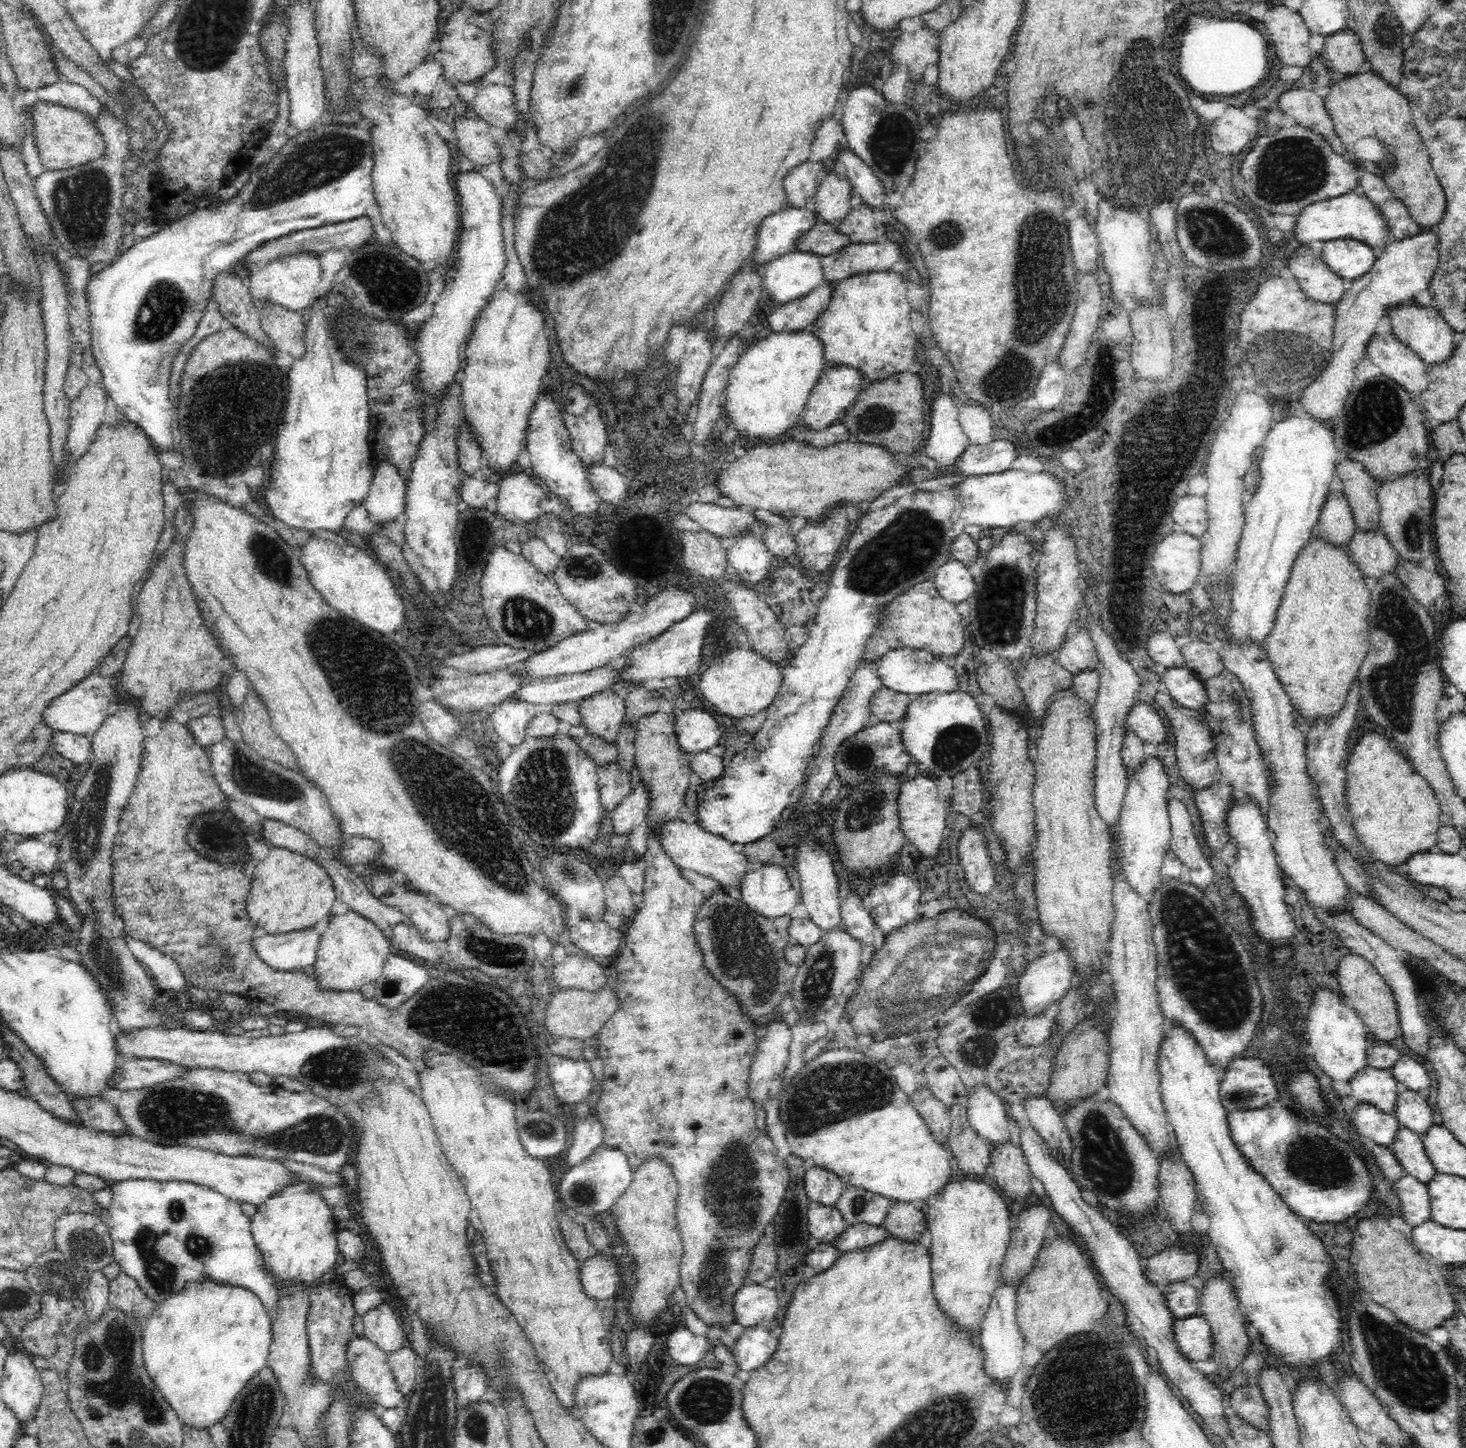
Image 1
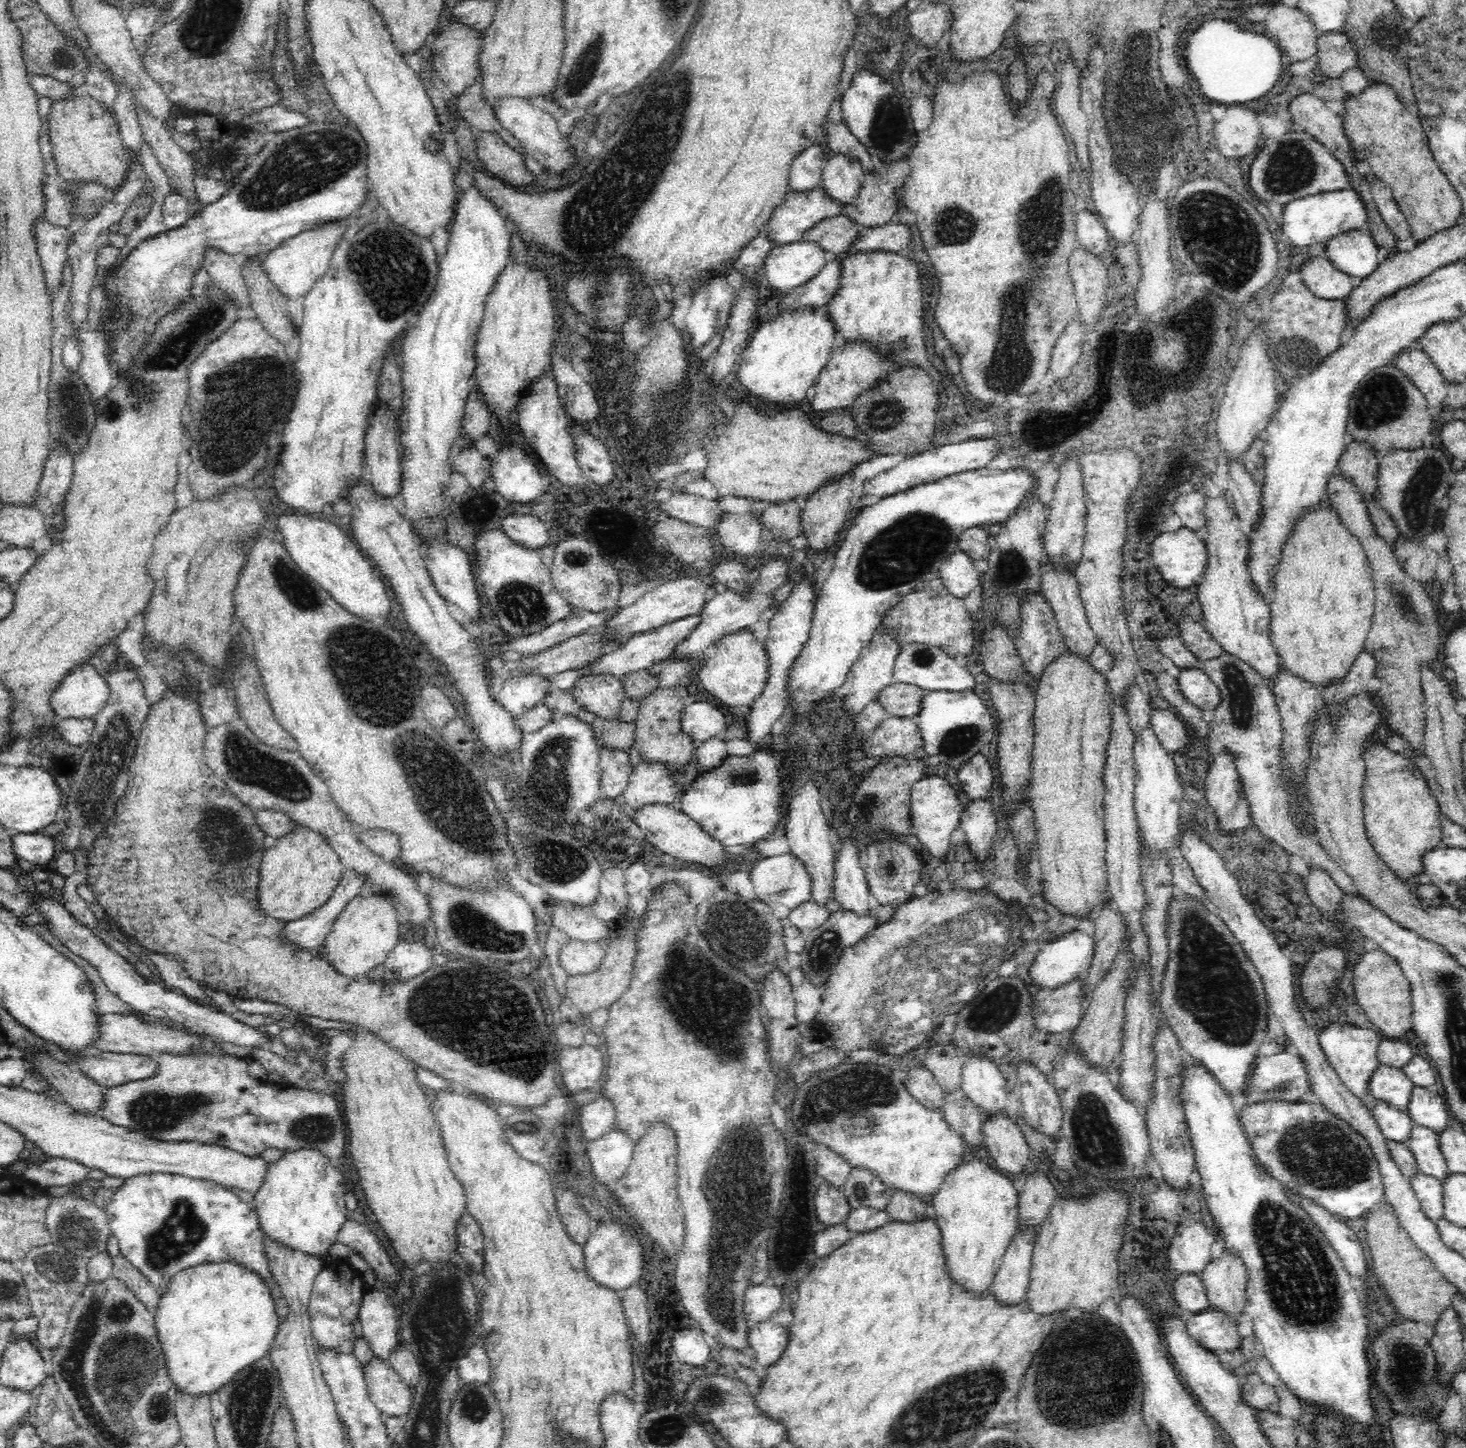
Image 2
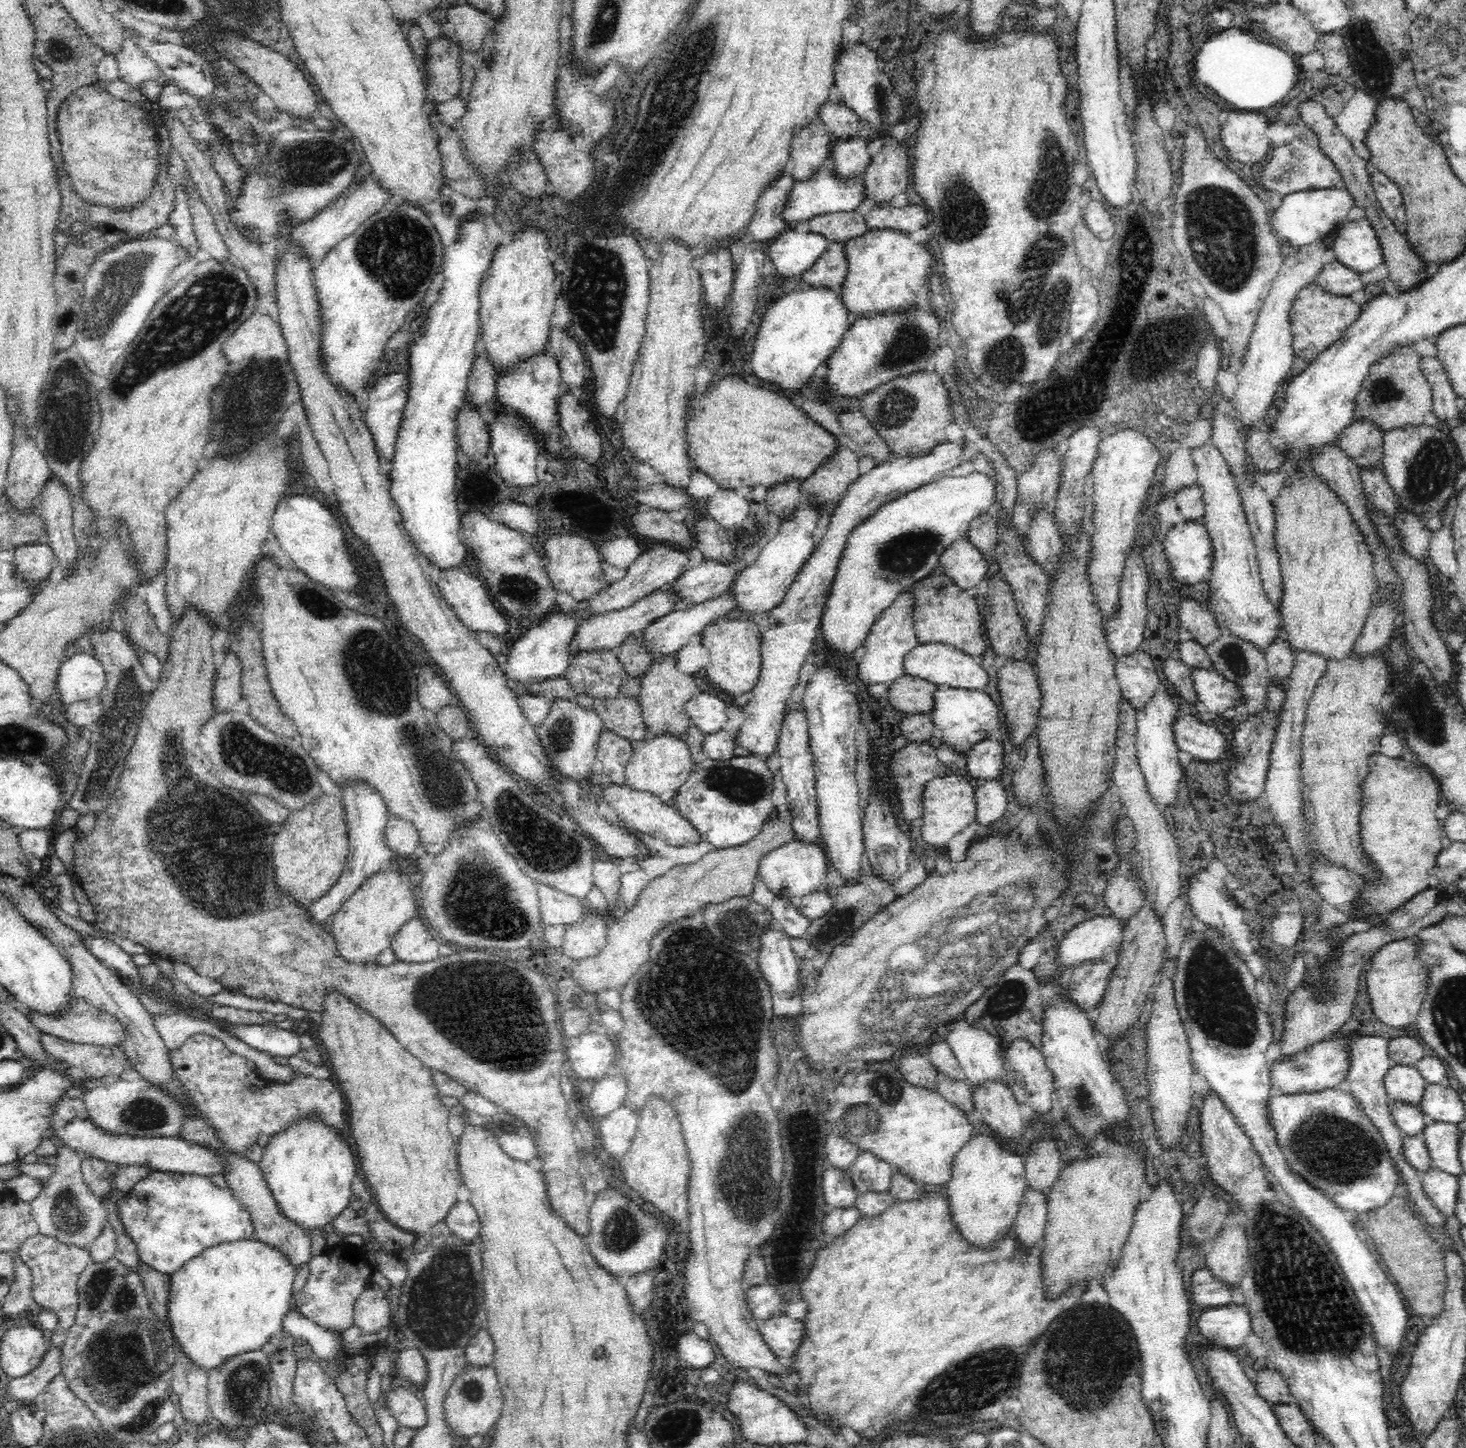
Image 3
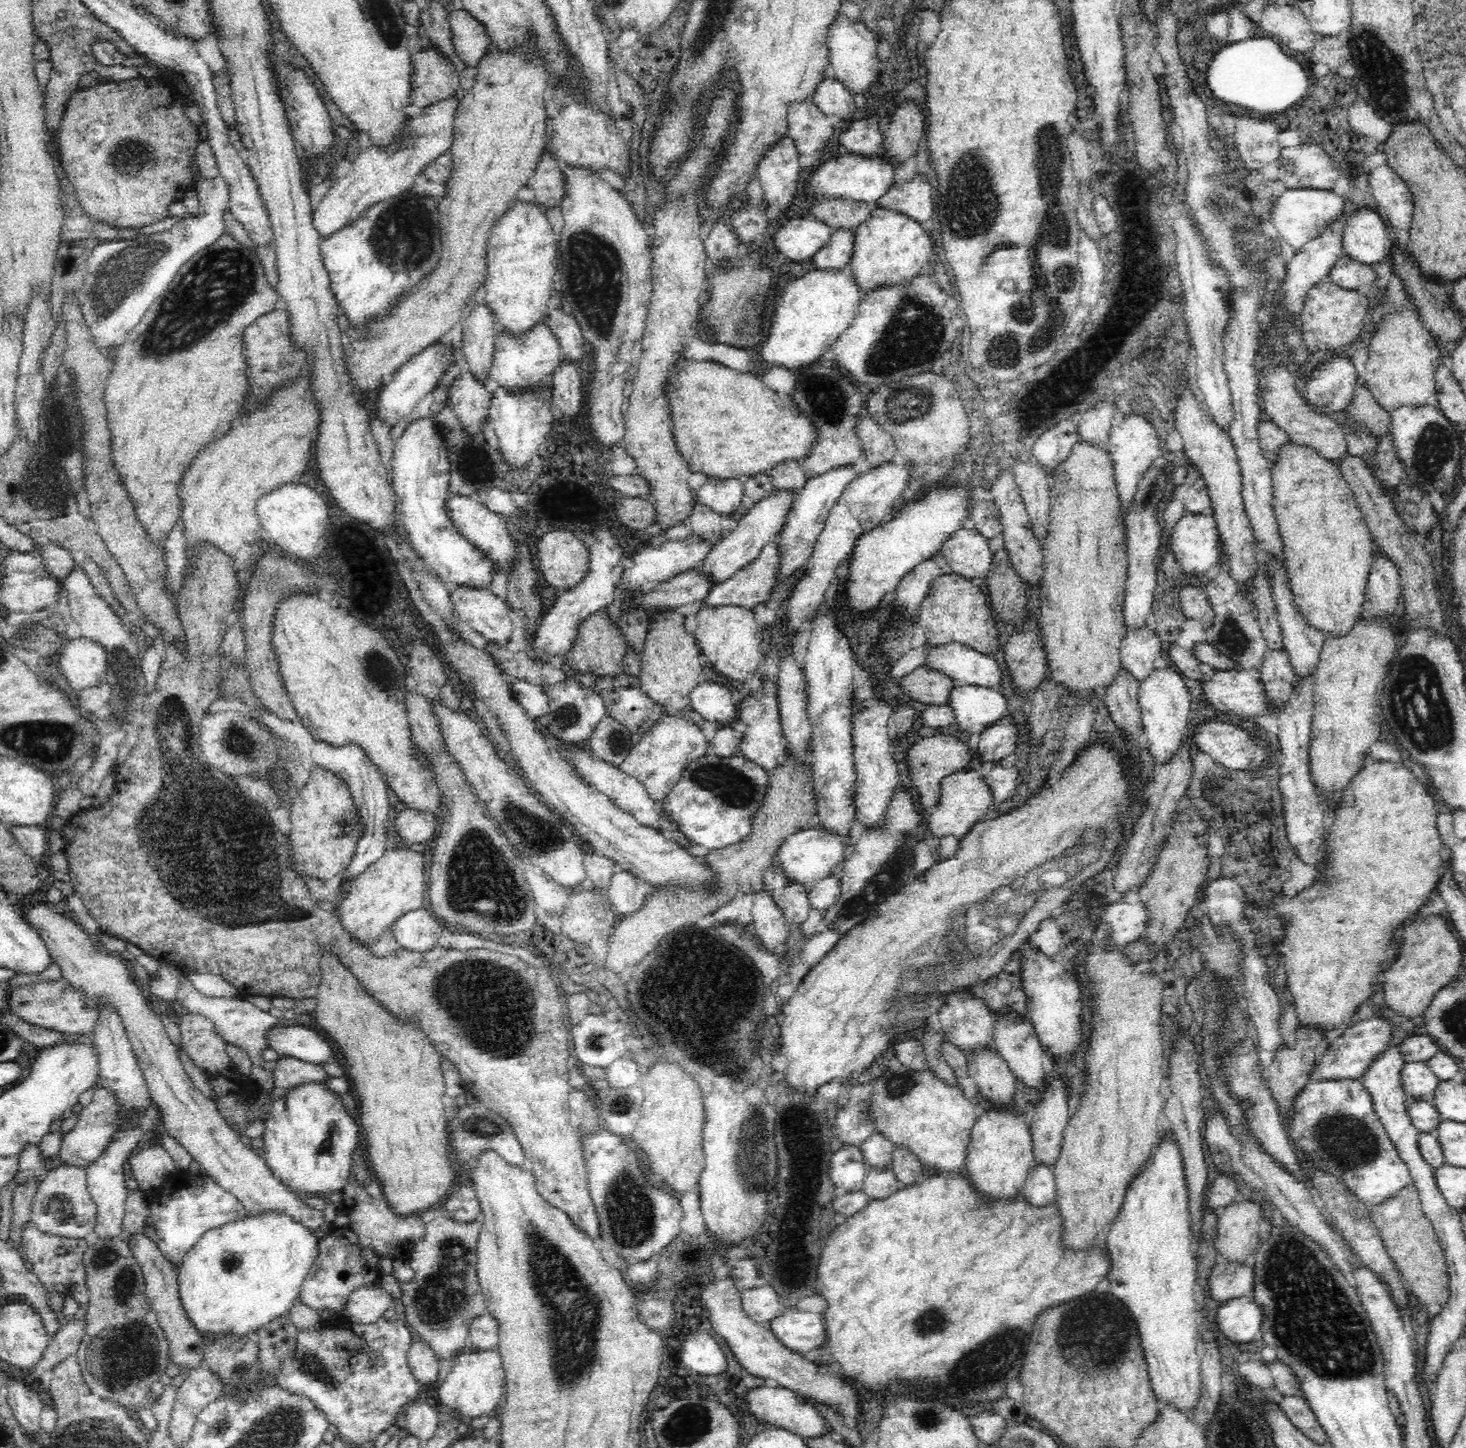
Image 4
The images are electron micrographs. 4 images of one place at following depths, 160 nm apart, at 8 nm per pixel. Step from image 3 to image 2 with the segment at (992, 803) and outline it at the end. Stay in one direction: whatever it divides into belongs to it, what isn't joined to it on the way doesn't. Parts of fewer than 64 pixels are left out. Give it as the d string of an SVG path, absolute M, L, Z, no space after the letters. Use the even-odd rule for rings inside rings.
M988 796L970 801L961 816L959 826L967 836L968 848L977 861L988 860L988 850L998 832L998 818Z

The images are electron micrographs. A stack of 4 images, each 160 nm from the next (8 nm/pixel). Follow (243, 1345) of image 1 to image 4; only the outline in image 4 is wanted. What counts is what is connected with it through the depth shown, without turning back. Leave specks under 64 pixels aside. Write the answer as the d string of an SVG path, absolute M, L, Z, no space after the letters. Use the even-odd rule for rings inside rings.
M274 1209L261 1210L257 1215L254 1215L254 1213L247 1213L243 1217L236 1217L230 1222L225 1222L224 1224L218 1225L217 1227L209 1228L206 1232L203 1232L202 1236L199 1236L199 1239L189 1248L186 1256L183 1258L183 1261L178 1266L177 1283L178 1288L180 1289L180 1299L182 1299L182 1305L184 1305L186 1313L188 1313L188 1317L192 1319L192 1325L194 1325L194 1327L196 1327L196 1329L200 1331L200 1334L202 1334L202 1336L204 1336L206 1333L210 1333L210 1335L212 1333L234 1333L234 1335L243 1335L246 1333L256 1332L258 1329L261 1329L264 1325L266 1325L267 1322L273 1321L276 1317L288 1315L290 1308L292 1308L292 1305L295 1304L301 1296L300 1290L302 1288L302 1284L306 1276L308 1276L308 1272L310 1272L312 1264L314 1264L314 1262L316 1262L318 1258L318 1242L318 1238L316 1238L315 1230L313 1228L306 1226L306 1223L302 1223L302 1221L294 1219L294 1216L285 1213L284 1211L276 1211Z

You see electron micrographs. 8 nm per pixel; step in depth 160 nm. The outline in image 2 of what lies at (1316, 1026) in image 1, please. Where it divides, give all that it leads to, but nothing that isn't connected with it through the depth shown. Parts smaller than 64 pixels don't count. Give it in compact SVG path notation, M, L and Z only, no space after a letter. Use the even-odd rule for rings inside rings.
M1332 1022L1324 1032L1320 1032L1318 1040L1322 1050L1326 1053L1327 1061L1334 1067L1344 1085L1360 1100L1372 1098L1370 1078L1378 1070L1378 1066L1381 1065L1377 1054L1382 1038L1378 1036L1378 1032L1374 1029L1358 1028L1349 1024Z

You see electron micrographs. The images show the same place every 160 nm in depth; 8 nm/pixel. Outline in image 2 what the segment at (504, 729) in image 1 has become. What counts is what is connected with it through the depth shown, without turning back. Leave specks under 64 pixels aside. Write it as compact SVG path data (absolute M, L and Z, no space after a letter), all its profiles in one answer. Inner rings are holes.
M534 672L510 675L502 680L502 690L495 696L512 715L517 716L525 709L544 701L544 695L551 687L552 675Z

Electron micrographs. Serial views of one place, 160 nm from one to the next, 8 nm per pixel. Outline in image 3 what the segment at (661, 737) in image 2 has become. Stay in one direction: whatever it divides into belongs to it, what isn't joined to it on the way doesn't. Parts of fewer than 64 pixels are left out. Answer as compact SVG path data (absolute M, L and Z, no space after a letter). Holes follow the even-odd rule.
M663 653L654 658L639 679L641 688L638 700L642 705L642 717L648 730L647 737L665 732L684 734L691 724L690 716L685 709L686 703L700 693L700 686L696 684L694 673L683 673L678 668L676 653Z

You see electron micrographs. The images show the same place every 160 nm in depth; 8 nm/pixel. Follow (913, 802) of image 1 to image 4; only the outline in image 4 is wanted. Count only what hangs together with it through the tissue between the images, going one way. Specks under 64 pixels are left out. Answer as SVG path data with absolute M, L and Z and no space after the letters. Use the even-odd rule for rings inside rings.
M966 768L942 779L940 800L927 816L927 826L932 836L943 837L949 834L962 838L974 828L974 824L985 816L994 805L993 788L980 771Z

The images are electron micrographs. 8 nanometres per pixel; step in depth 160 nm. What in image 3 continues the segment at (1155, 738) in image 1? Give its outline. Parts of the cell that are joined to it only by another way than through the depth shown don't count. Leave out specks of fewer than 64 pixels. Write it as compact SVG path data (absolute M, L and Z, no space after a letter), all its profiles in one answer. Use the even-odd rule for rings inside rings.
M1192 715L1179 717L1174 724L1174 733L1180 750L1191 754L1196 760L1218 762L1230 750L1230 741L1224 732L1220 732L1216 726L1210 726L1210 722L1202 722Z

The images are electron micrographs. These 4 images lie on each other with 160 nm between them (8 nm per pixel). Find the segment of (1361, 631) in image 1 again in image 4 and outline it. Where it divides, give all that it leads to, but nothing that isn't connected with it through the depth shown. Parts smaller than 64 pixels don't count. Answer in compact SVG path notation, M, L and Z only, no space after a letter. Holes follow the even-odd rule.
M1288 439L1278 447L1278 456L1273 462L1274 468L1271 470L1272 486L1274 498L1274 513L1278 519L1279 530L1284 542L1284 561L1288 567L1288 577L1290 577L1290 590L1292 591L1296 605L1300 607L1300 611L1304 613L1304 617L1308 619L1308 623L1322 629L1324 634L1328 631L1334 633L1345 633L1347 629L1352 628L1355 620L1362 612L1362 606L1365 599L1365 584L1371 567L1372 557L1375 550L1375 544L1372 540L1370 530L1368 529L1366 520L1363 519L1362 511L1356 502L1356 495L1350 489L1348 481L1339 468L1339 464L1321 455L1321 453L1312 447L1312 445L1296 443L1292 439Z

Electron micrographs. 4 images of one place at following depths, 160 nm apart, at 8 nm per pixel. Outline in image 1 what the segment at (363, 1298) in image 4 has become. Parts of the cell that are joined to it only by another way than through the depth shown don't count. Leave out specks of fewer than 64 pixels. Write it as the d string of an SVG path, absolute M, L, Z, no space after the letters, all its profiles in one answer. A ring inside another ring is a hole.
M382 1301L368 1310L361 1319L366 1339L380 1351L388 1354L406 1346L402 1324L392 1306L386 1302Z

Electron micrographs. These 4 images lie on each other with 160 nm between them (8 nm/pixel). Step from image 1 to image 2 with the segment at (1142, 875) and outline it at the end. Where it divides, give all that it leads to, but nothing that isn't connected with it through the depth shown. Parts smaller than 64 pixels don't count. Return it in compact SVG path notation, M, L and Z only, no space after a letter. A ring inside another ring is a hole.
M1134 678L1134 682L1124 689L1119 696L1123 711L1127 714L1129 727L1134 731L1135 741L1133 744L1133 755L1135 762L1135 790L1134 790L1134 809L1138 821L1138 830L1142 831L1140 836L1140 844L1146 841L1146 849L1170 849L1176 851L1174 840L1180 832L1180 802L1183 799L1183 786L1176 771L1176 761L1173 759L1173 753L1162 746L1162 741L1158 739L1157 732L1152 727L1150 714L1152 714L1152 694L1153 688L1149 692L1144 692L1142 686L1138 684L1138 680Z

